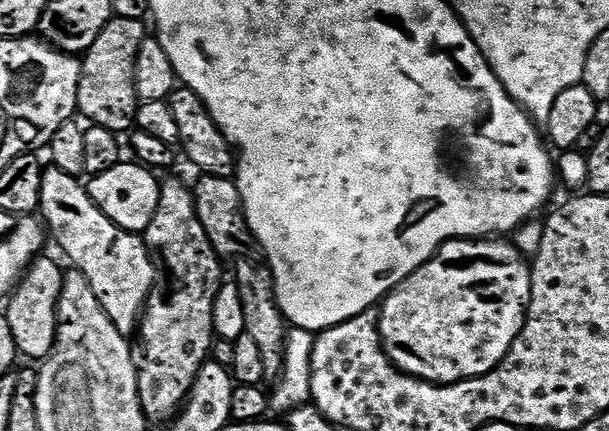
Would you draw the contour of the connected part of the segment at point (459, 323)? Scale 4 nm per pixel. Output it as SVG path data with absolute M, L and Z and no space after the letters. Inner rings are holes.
M486 237L484 239L453 239L445 243L437 254L430 257L423 266L415 269L411 277L407 277L391 294L385 296L379 307L379 330L381 341L385 345L385 351L390 361L404 371L407 375L413 375L416 379L423 379L427 383L460 383L462 379L478 379L481 375L491 373L503 361L503 357L511 349L515 337L525 324L527 309L531 301L531 267L526 256L521 255L519 249L512 241L506 241L501 237Z

